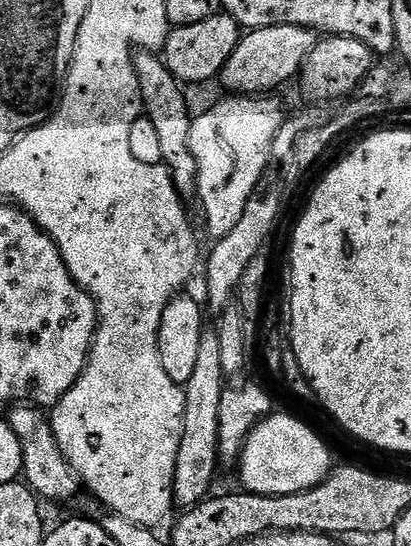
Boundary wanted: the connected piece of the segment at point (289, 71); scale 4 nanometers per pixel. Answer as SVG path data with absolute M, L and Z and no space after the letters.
M280 25L279 27L261 27L255 31L247 30L242 36L242 42L228 57L220 76L220 83L227 88L227 92L235 95L264 95L274 93L277 87L282 87L290 78L297 76L306 65L312 49L319 43L320 39L311 28L293 27L292 25Z

